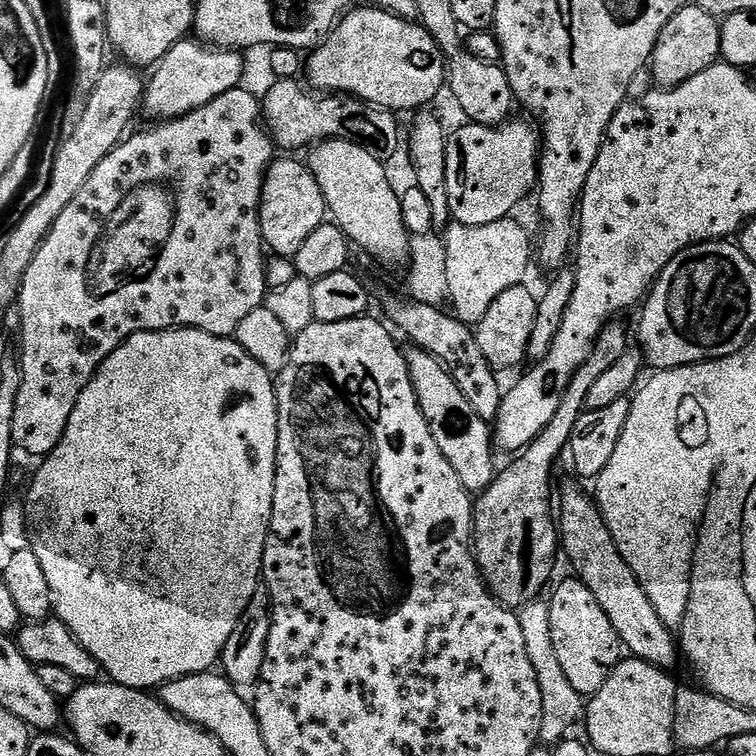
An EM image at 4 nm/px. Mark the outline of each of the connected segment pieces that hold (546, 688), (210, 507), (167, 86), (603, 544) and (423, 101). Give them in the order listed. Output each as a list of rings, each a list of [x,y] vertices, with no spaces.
[[[533,601],[526,607],[522,608],[517,616],[519,618],[519,626],[522,631],[522,638],[526,643],[526,654],[530,657],[531,665],[534,666],[536,677],[538,678],[539,689],[542,695],[542,724],[539,726],[539,734],[541,743],[552,746],[559,743],[569,732],[567,732],[576,721],[578,723],[584,714],[584,698],[578,694],[570,682],[566,679],[566,674],[562,673],[562,666],[559,665],[558,658],[554,656],[554,644],[550,640],[550,616],[549,608],[545,603]]]
[[[167,328],[161,332],[139,332],[130,338],[126,338],[126,342],[122,342],[122,346],[118,346],[118,350],[114,350],[114,354],[110,354],[110,358],[106,358],[106,362],[100,364],[100,368],[90,378],[90,382],[82,390],[82,394],[78,394],[78,402],[74,402],[74,414],[70,414],[70,422],[66,422],[62,442],[58,442],[58,446],[54,446],[54,450],[49,456],[43,457],[39,461],[40,469],[37,470],[36,477],[33,478],[32,485],[28,488],[28,497],[23,498],[22,505],[25,512],[26,526],[28,527],[29,548],[37,556],[38,563],[42,565],[42,571],[46,574],[55,619],[61,620],[68,627],[73,638],[99,662],[101,673],[111,683],[141,690],[156,690],[165,684],[169,684],[172,680],[190,674],[206,672],[219,665],[222,650],[226,646],[230,634],[234,634],[234,626],[238,626],[246,606],[250,606],[254,594],[262,584],[262,558],[264,557],[268,527],[272,521],[272,511],[274,510],[274,478],[276,477],[277,454],[278,402],[276,401],[276,385],[273,373],[266,371],[262,366],[258,366],[258,362],[254,362],[254,358],[250,358],[250,354],[246,354],[246,350],[242,350],[242,346],[238,346],[235,339],[226,336],[215,336],[197,328]]]
[[[196,38],[179,40],[151,69],[152,77],[147,77],[141,100],[143,116],[150,122],[176,120],[241,87],[244,60],[240,56],[239,51],[209,46]]]
[[[568,488],[561,494],[560,504],[558,496],[558,544],[562,549],[563,559],[565,556],[572,563],[573,570],[576,571],[573,572],[575,579],[582,581],[586,590],[590,590],[590,594],[594,594],[598,606],[602,606],[602,610],[605,612],[606,618],[610,618],[610,626],[614,626],[621,645],[633,657],[645,660],[656,668],[671,669],[671,664],[675,662],[676,656],[678,657],[676,638],[672,631],[664,625],[662,618],[658,618],[658,610],[654,610],[654,602],[650,602],[646,590],[642,590],[642,582],[638,582],[634,570],[630,570],[626,558],[622,558],[595,499],[589,493],[587,496],[586,493],[579,492],[576,488]]]
[[[365,6],[349,9],[337,21],[331,34],[306,60],[304,74],[307,83],[318,92],[337,92],[341,95],[353,95],[368,104],[378,105],[388,111],[402,114],[404,110],[420,110],[428,106],[445,87],[447,79],[447,61],[434,42],[433,36],[419,23],[404,20],[380,8]]]

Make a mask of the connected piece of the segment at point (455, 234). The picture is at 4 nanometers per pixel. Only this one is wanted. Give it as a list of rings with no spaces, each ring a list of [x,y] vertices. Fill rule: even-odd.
[[[509,218],[482,226],[452,222],[443,233],[450,308],[455,317],[466,325],[479,324],[487,301],[498,298],[502,290],[510,290],[525,279],[528,259],[531,261],[534,256],[534,244],[528,241],[527,230],[514,221]]]

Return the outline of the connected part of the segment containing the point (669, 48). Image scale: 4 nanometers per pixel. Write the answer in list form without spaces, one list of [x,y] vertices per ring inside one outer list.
[[[689,2],[685,8],[678,10],[666,26],[658,34],[658,42],[652,51],[650,61],[650,71],[656,88],[676,88],[682,82],[694,78],[694,74],[702,74],[710,65],[720,60],[720,46],[722,44],[722,34],[720,33],[720,20],[714,14],[702,10],[695,2]]]

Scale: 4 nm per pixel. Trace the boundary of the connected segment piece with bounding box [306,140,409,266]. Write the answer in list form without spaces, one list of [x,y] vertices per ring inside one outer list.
[[[324,140],[307,153],[306,163],[322,186],[331,219],[355,247],[365,248],[380,264],[409,263],[409,235],[402,222],[400,196],[386,182],[384,161],[349,140]]]

